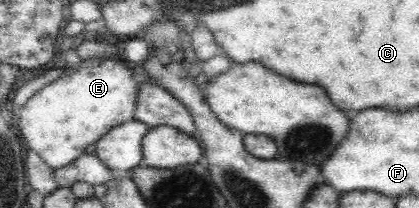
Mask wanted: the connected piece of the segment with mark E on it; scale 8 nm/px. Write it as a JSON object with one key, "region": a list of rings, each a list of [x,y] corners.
{"region":[[[119,58],[83,60],[81,71],[71,73],[43,86],[33,94],[23,107],[16,111],[19,137],[29,150],[38,153],[53,170],[59,169],[77,159],[90,143],[101,140],[113,127],[134,119],[136,95],[139,82],[133,78],[133,69]]]}

